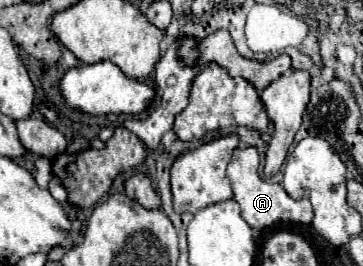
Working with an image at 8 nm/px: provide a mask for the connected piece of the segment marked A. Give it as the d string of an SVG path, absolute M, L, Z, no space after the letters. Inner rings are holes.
M246 146L246 148L236 148L234 156L228 164L228 178L232 182L234 190L234 200L242 208L244 220L254 228L262 230L274 222L298 222L298 224L310 224L312 222L312 204L308 198L308 190L304 190L302 198L292 198L280 184L276 182L266 182L260 172L260 154L256 146Z

